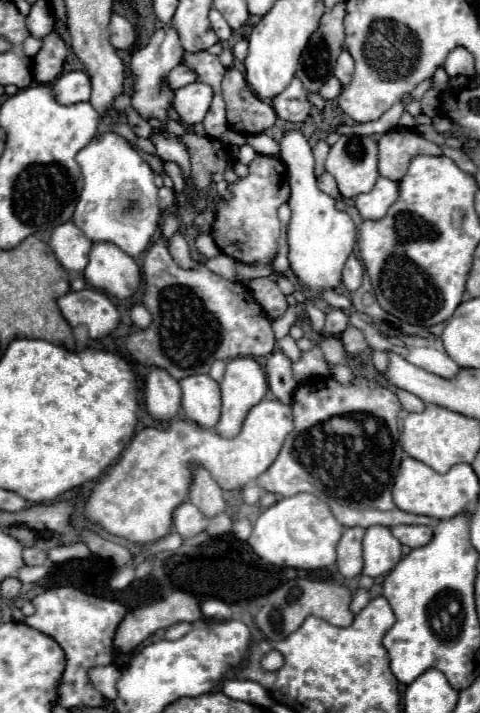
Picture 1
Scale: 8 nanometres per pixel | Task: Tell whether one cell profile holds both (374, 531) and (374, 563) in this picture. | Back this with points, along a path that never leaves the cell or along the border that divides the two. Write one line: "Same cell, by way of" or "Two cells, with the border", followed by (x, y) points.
Same cell, by way of (371, 549)

